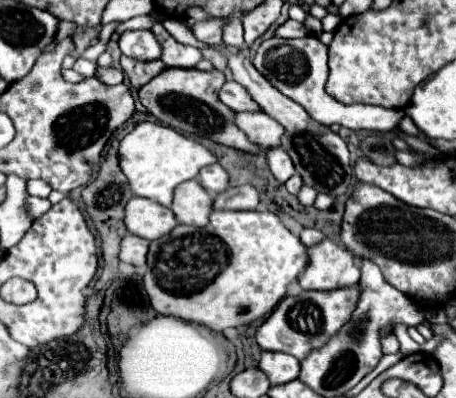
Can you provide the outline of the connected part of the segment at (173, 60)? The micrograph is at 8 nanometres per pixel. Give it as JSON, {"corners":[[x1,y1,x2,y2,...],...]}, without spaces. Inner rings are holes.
{"corners":[[154,22,152,26,152,32,156,34,156,38,162,42,162,62,166,66,178,66,178,68,192,68,196,62,202,60,202,54,198,48,192,48,192,46,186,46,186,44,180,44,176,42,168,32,166,28,162,26,162,22]]}

